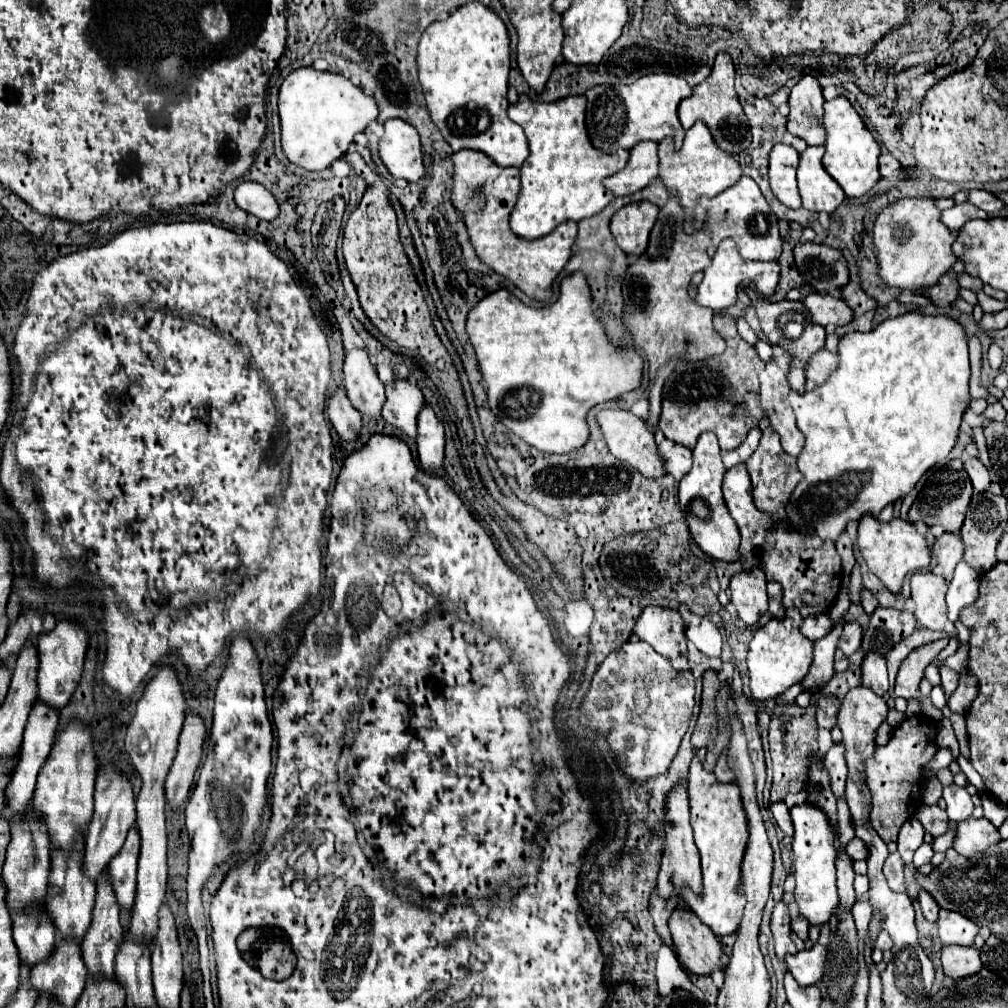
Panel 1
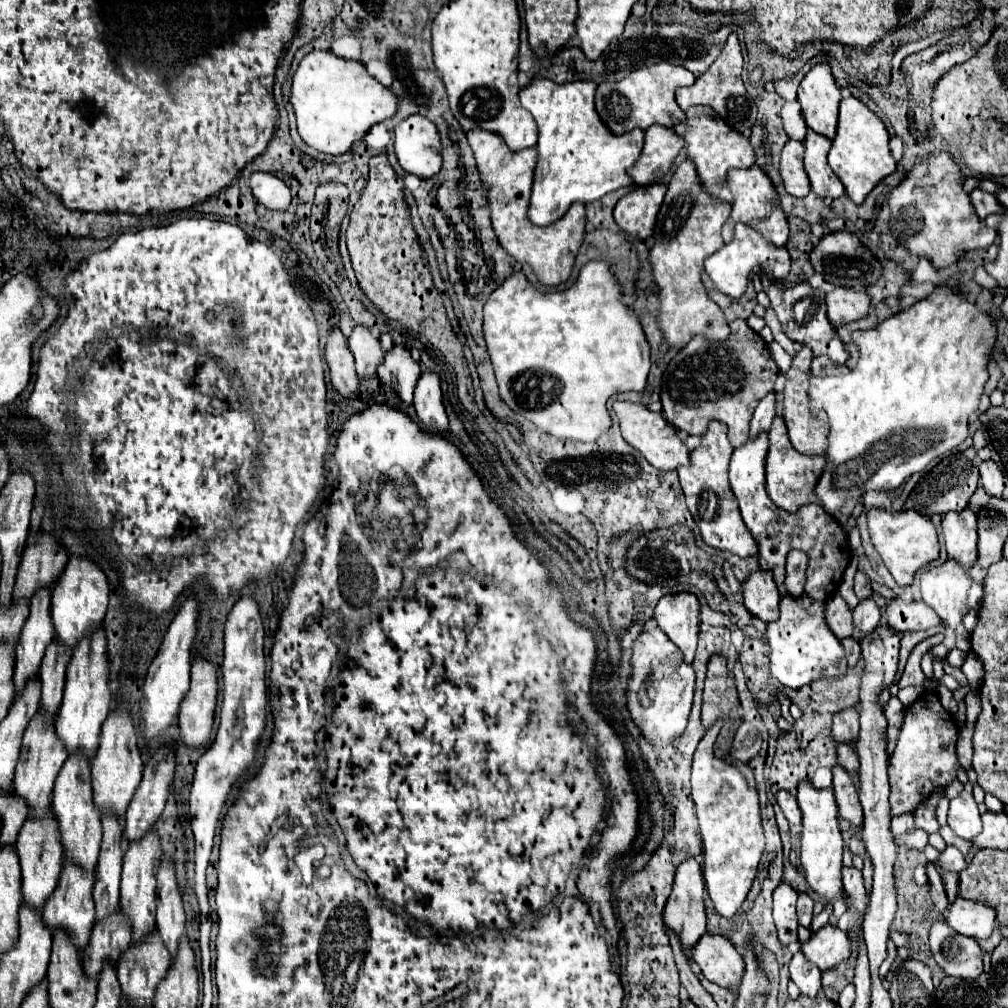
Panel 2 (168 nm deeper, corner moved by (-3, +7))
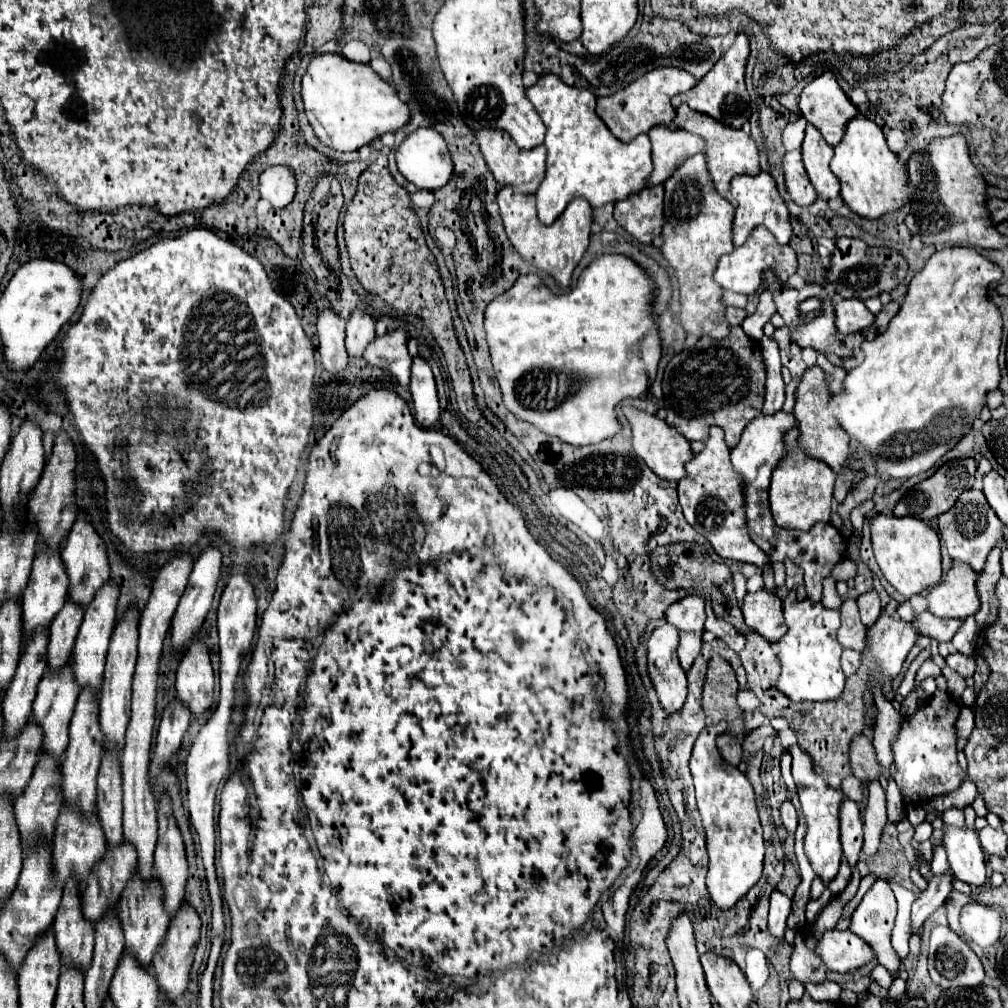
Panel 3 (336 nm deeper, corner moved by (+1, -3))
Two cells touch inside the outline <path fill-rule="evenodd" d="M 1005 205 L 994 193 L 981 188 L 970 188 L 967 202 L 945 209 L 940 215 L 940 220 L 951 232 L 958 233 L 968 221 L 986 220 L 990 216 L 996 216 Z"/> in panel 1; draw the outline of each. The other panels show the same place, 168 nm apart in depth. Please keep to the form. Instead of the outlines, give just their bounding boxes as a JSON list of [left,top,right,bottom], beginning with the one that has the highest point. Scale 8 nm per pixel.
[[967,188,1006,216],[940,202,990,233]]

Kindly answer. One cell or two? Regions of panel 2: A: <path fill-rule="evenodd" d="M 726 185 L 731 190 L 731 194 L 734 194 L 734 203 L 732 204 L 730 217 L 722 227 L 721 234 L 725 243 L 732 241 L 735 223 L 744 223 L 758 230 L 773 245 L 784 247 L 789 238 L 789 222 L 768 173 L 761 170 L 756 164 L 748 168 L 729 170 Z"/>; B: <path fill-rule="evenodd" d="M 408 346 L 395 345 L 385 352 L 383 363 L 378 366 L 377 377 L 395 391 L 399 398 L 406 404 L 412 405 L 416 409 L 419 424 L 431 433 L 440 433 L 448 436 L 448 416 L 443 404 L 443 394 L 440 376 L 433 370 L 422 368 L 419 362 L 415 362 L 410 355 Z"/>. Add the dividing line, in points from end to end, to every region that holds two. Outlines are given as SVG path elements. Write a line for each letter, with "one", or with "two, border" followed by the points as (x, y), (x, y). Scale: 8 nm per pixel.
A: one
B: two, border (422, 368), (413, 389), (413, 403)

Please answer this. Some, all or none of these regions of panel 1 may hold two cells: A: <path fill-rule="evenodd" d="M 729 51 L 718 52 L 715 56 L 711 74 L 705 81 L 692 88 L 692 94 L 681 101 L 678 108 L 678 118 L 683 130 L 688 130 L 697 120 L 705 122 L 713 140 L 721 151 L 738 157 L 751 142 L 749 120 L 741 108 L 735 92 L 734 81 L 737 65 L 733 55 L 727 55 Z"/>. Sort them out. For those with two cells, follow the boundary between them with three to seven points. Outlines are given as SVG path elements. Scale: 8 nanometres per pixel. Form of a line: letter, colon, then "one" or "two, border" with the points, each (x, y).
A: one

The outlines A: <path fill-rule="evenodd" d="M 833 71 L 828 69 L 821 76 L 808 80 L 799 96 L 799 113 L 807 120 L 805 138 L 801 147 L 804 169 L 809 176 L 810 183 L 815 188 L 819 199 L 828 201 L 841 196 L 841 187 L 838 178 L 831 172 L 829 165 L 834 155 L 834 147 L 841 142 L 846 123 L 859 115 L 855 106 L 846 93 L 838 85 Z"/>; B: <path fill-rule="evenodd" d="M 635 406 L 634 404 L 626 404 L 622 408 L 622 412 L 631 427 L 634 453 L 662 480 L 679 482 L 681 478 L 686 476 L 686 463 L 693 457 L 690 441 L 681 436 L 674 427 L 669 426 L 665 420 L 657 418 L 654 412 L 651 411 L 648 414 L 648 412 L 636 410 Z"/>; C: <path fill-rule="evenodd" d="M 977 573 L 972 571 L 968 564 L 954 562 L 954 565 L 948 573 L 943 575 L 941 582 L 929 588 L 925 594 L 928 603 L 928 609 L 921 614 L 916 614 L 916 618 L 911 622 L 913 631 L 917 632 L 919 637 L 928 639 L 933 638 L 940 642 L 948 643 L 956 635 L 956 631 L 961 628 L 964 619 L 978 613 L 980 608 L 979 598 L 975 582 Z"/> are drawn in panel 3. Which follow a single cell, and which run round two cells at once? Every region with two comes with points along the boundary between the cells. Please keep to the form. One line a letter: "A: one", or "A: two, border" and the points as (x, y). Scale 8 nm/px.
A: two, border (807, 123), (809, 122), (814, 126), (821, 137), (833, 147)
B: one
C: two, border (926, 611), (941, 618), (955, 618), (962, 621)

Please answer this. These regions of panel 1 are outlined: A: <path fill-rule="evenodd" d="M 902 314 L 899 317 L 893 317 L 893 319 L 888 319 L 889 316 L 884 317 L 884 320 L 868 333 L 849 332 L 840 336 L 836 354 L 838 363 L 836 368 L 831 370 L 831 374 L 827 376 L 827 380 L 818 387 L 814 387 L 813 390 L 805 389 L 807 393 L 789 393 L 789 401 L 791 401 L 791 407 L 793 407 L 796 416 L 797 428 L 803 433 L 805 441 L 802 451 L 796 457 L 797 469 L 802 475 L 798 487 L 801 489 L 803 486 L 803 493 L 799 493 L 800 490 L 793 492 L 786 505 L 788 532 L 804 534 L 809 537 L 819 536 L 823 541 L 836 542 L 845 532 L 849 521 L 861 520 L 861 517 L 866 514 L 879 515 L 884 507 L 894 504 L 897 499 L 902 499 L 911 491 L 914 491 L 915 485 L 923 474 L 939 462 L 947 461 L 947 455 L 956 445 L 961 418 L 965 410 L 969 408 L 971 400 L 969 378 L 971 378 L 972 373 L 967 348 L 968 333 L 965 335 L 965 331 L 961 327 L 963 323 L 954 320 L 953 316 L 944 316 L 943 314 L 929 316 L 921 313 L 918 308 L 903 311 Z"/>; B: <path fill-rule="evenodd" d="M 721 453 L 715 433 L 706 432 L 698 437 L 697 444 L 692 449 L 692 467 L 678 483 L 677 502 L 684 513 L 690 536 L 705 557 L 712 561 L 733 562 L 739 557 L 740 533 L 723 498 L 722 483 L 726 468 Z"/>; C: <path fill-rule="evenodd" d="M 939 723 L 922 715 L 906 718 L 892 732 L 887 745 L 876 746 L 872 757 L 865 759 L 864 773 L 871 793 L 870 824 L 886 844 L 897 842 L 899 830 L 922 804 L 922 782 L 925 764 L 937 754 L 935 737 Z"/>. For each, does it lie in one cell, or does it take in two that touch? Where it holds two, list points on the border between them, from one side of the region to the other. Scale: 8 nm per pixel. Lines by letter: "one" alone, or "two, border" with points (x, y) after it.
A: one
B: one
C: one

